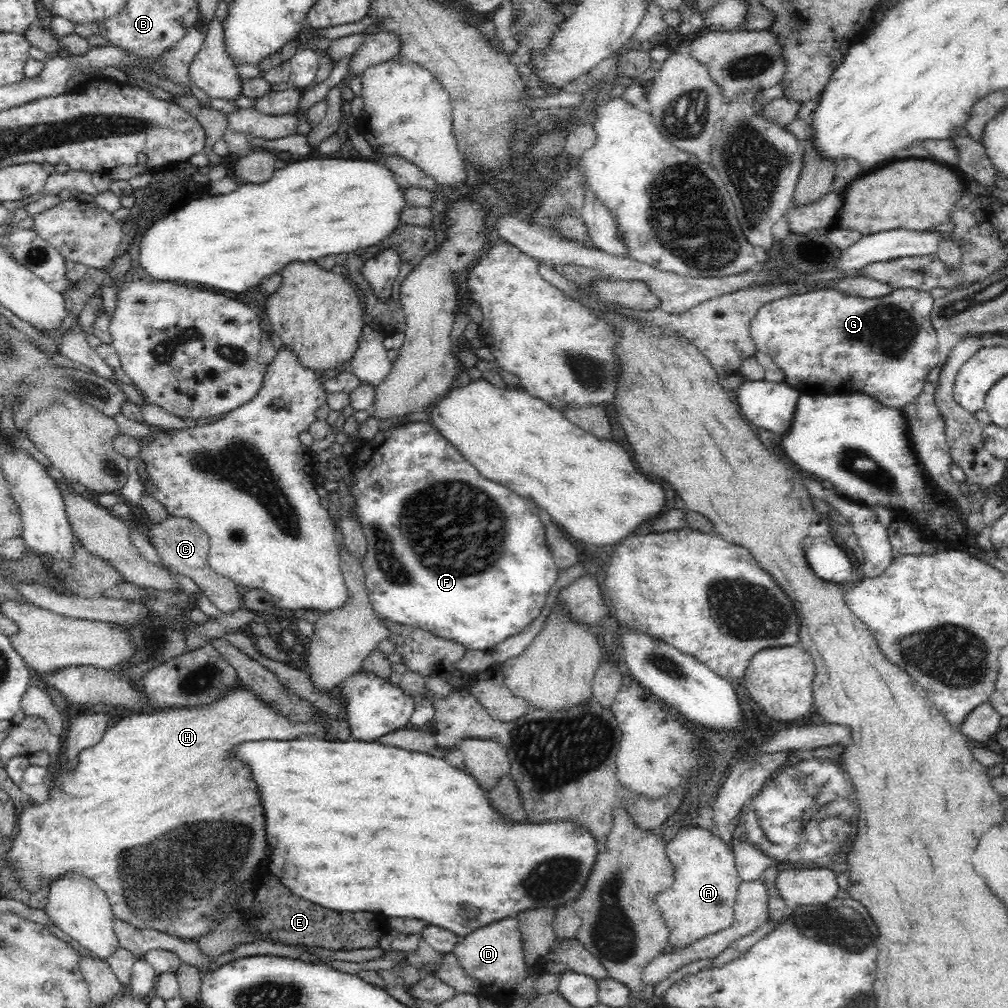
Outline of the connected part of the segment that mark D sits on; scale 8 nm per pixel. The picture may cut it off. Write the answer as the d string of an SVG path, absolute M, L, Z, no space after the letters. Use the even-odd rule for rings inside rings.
M506 917L498 922L478 928L461 938L452 950L466 973L481 982L481 992L490 996L498 1006L514 1002L522 997L533 997L535 978L542 973L542 965L531 970L525 964L524 948L521 945L521 931L515 917Z

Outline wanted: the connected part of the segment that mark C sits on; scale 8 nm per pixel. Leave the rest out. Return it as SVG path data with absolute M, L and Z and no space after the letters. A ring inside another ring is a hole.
M168 518L161 524L149 523L147 538L156 549L161 560L175 572L192 578L210 598L212 604L223 614L232 614L243 608L242 599L236 590L236 584L224 576L218 575L211 569L208 562L209 540L205 532L197 527L195 522L178 518Z

